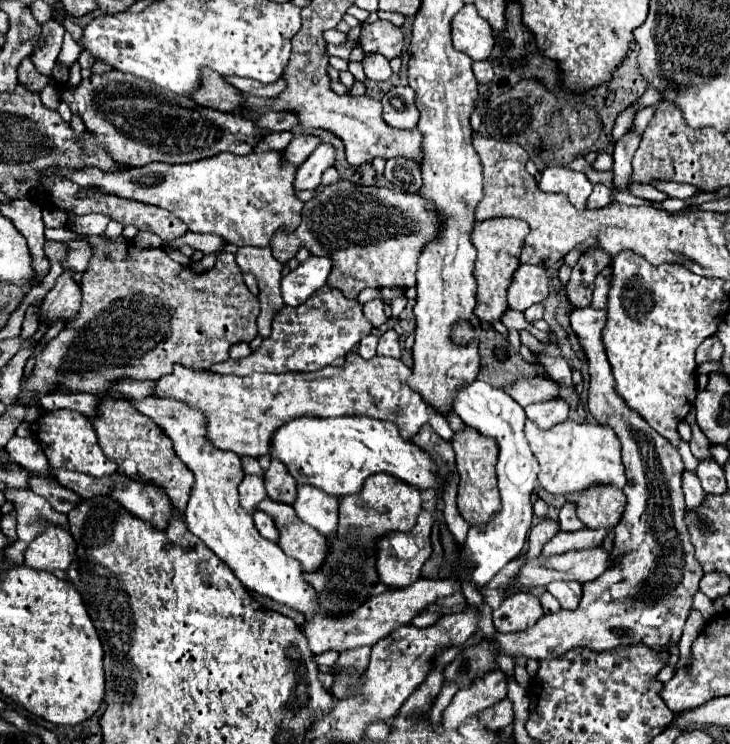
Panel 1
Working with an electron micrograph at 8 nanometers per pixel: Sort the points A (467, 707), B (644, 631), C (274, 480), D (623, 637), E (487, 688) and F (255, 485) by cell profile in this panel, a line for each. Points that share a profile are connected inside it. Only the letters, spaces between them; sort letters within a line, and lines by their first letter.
A E
B D
C
F

